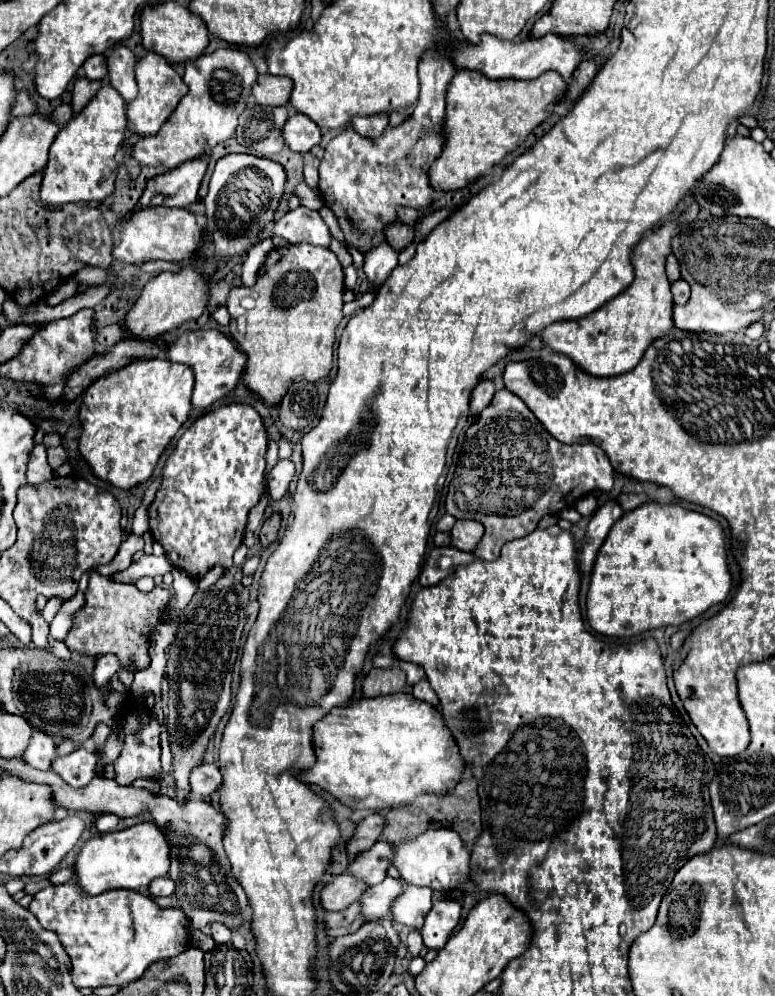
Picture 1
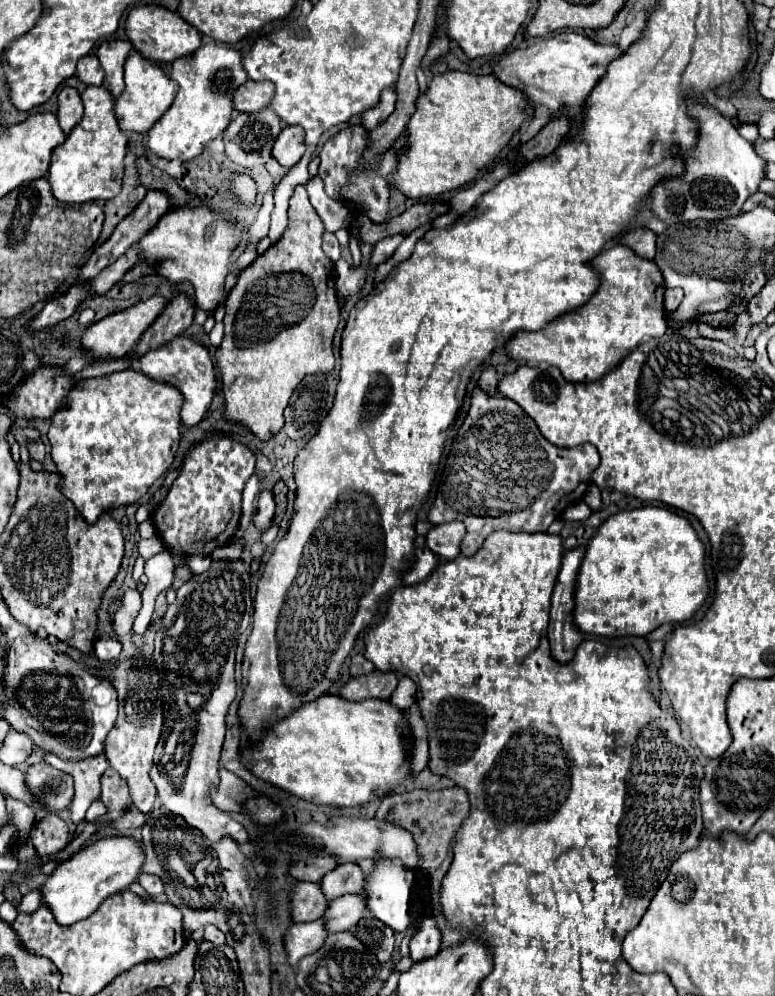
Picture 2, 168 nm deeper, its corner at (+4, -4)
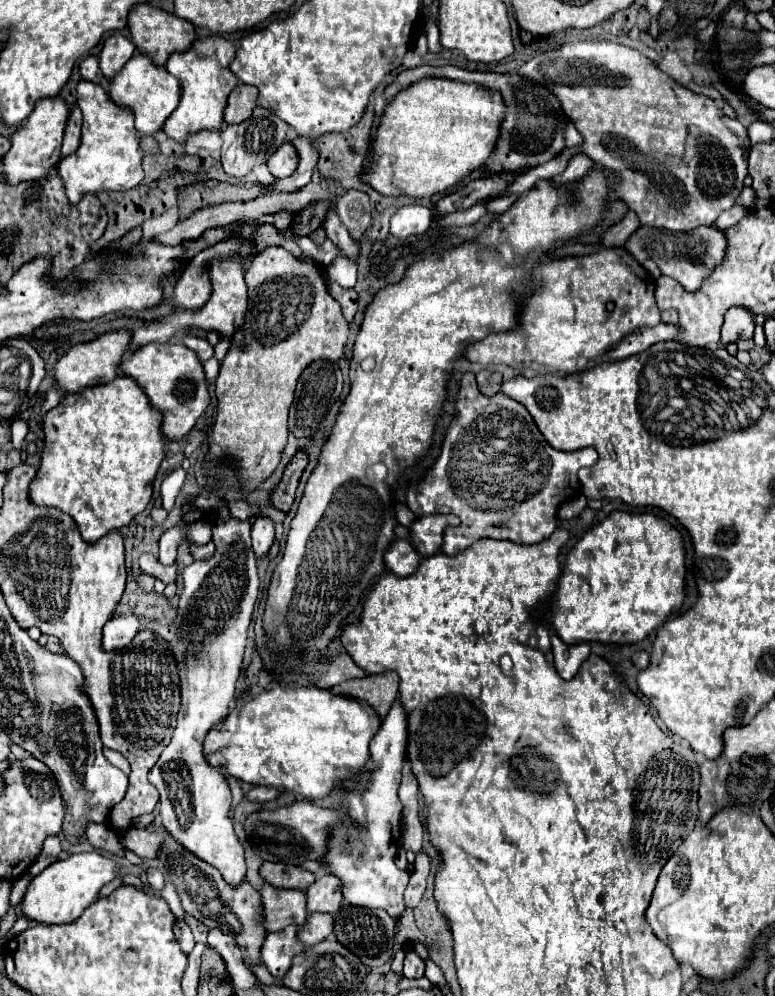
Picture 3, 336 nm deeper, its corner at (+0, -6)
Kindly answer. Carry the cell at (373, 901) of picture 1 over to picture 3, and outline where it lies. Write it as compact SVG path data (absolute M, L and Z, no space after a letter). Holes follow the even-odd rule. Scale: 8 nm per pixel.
M313 912L311 916L307 916L307 922L303 926L299 926L299 940L311 948L317 942L329 938L333 934L333 924L335 924L335 916L333 914L321 914L321 912Z

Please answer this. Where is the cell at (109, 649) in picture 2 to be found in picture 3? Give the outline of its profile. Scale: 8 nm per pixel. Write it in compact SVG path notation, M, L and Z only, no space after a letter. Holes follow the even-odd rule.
M133 614L115 616L103 626L103 650L115 652L125 648L139 632L139 622Z

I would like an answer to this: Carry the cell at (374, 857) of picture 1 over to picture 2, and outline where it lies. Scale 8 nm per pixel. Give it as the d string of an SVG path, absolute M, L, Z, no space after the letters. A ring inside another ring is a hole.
M341 864L335 870L331 870L321 880L321 890L327 900L335 900L345 894L357 894L363 888L365 874L355 864Z

